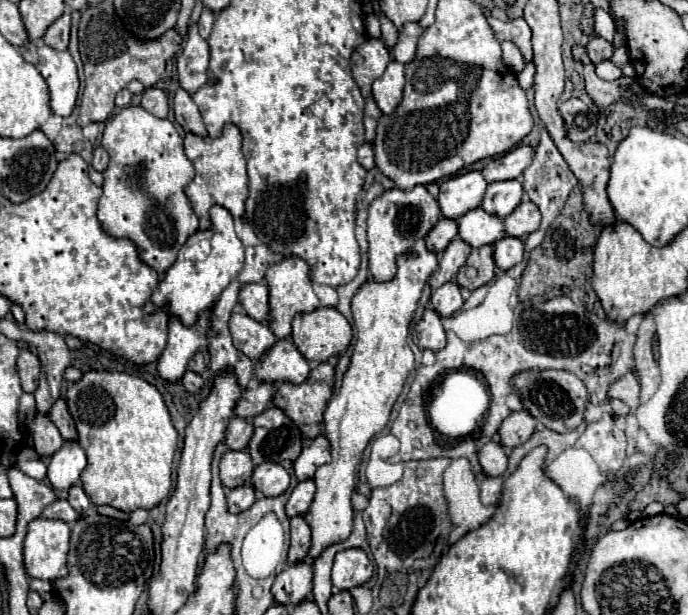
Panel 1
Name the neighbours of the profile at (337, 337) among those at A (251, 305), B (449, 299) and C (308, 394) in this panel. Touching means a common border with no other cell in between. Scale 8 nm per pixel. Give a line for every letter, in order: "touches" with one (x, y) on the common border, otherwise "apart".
A: apart
B: apart
C: touches (319, 362)

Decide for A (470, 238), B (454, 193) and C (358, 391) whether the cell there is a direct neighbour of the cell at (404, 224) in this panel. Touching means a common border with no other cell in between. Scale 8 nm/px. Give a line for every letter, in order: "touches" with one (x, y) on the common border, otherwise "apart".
A: apart
B: touches (438, 206)
C: touches (397, 265)

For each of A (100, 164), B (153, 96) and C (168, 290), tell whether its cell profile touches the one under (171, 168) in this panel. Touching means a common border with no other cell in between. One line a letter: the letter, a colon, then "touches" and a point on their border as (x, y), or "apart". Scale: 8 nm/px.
A: touches (109, 157)
B: touches (151, 113)
C: touches (180, 250)

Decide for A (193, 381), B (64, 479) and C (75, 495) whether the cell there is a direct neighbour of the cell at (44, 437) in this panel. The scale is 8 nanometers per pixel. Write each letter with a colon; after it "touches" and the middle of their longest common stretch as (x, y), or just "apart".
A: apart
B: touches (58, 449)
C: apart

